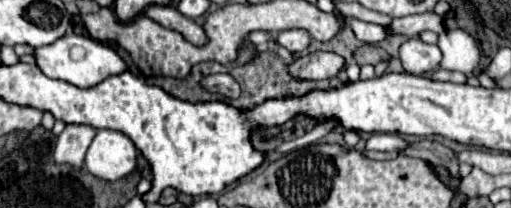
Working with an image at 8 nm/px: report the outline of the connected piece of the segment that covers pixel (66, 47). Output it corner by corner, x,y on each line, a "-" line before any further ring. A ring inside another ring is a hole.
64,34
60,40
56,40
54,44
42,46
36,50
36,64
40,66
40,70
48,76
48,78
56,78
56,80
64,80
70,84
76,84
78,88
90,88
96,86
100,80
120,74
126,70
124,60
118,56
118,52
98,40
92,40
88,36
76,36
76,34
-
78,46
78,62
72,60
70,50

